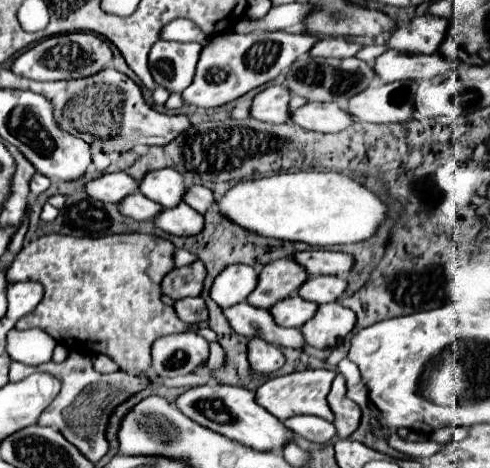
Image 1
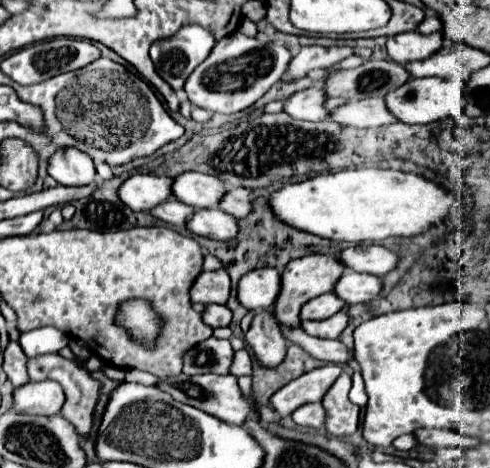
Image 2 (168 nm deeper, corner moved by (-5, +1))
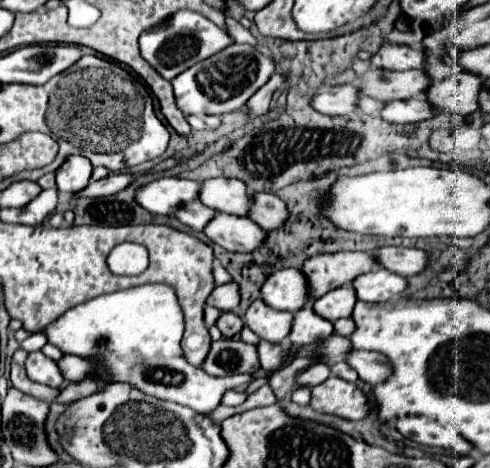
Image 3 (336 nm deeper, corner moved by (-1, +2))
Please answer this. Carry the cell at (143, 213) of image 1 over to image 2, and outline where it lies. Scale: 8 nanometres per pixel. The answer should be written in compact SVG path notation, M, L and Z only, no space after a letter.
M173 196L173 198L167 198L163 204L155 206L155 208L151 210L151 214L153 214L155 218L171 224L171 226L179 226L179 228L181 228L181 226L187 224L187 220L191 220L191 214L195 214L195 208L179 202L179 200Z

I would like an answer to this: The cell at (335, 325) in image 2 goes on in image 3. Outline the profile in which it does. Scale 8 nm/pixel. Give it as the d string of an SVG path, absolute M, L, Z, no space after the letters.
M307 305L295 313L289 341L293 345L309 345L321 337L329 337L331 333L333 333L333 323L315 315L313 309Z

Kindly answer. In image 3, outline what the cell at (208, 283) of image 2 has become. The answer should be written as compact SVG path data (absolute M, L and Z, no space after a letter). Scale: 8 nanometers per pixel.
M235 281L215 285L211 295L207 297L207 305L217 307L219 311L235 311L239 305L239 285L235 285Z

